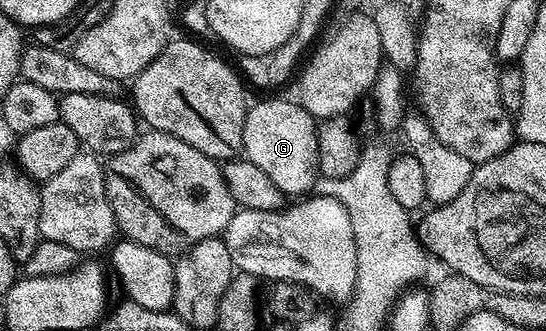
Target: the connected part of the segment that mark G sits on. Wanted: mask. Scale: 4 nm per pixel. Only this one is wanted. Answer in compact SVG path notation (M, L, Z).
M265 97L262 103L257 103L248 108L245 113L243 125L243 155L250 159L275 185L285 197L301 197L314 190L319 178L317 166L319 165L319 141L317 140L318 120L313 118L307 109L303 109L300 102L289 99L273 99L277 97Z

